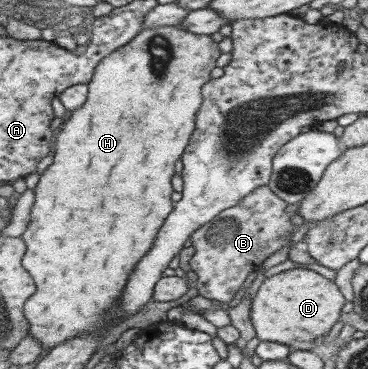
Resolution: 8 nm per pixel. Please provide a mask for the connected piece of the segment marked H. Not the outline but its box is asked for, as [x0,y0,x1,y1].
[20,25,222,352]

